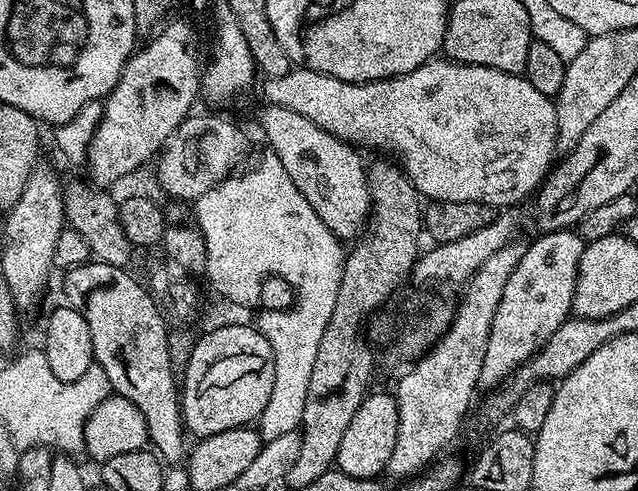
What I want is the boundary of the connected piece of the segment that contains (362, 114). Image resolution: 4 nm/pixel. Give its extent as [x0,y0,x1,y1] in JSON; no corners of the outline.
[262,58,559,210]

